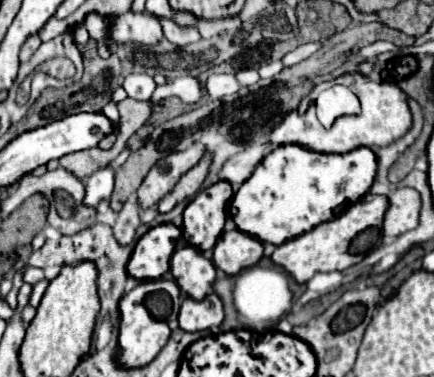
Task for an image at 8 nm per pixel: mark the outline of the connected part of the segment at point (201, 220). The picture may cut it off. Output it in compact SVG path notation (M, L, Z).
M220 180L204 188L184 210L182 234L190 246L202 252L212 250L226 224L226 208L232 198L232 184Z

